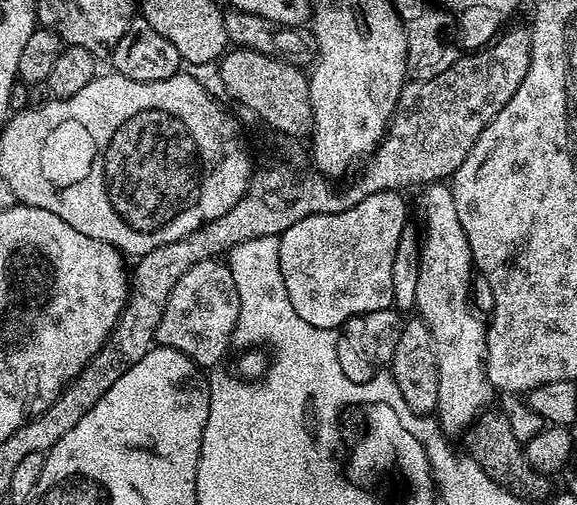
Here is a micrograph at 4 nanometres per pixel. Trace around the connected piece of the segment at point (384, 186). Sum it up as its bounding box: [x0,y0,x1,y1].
[348,27,532,204]

